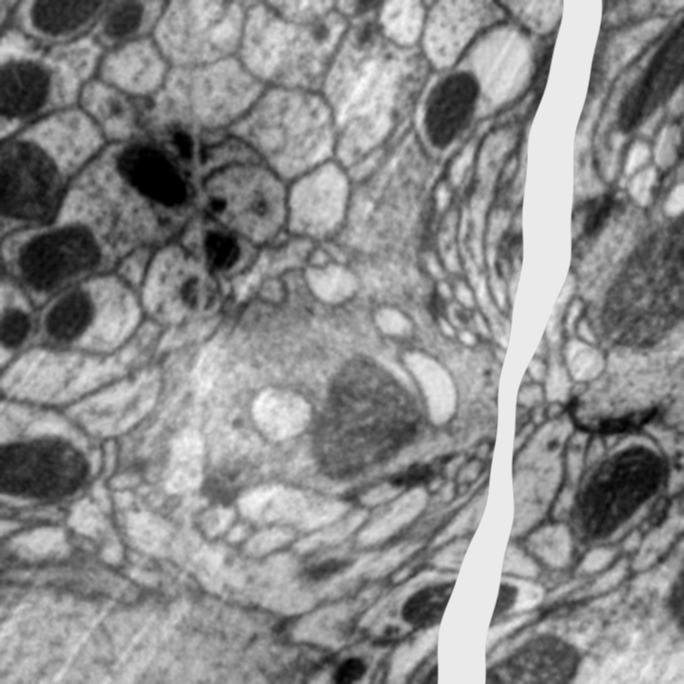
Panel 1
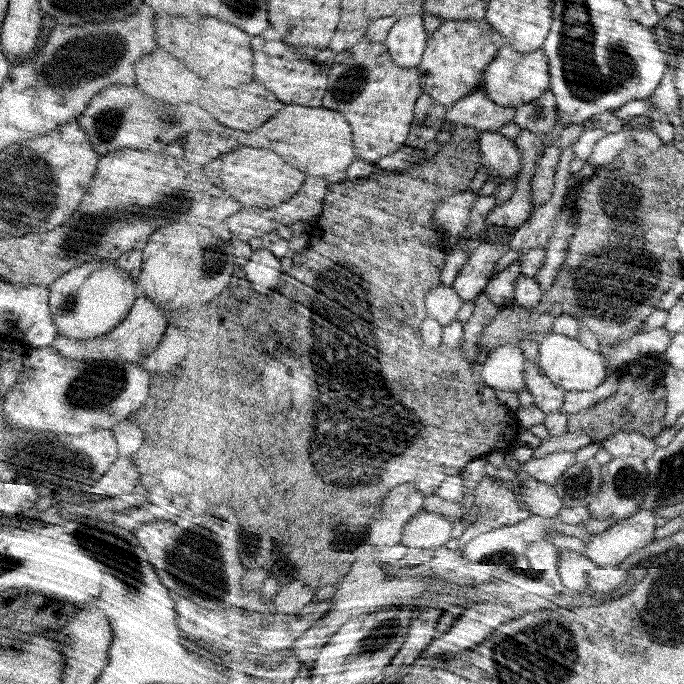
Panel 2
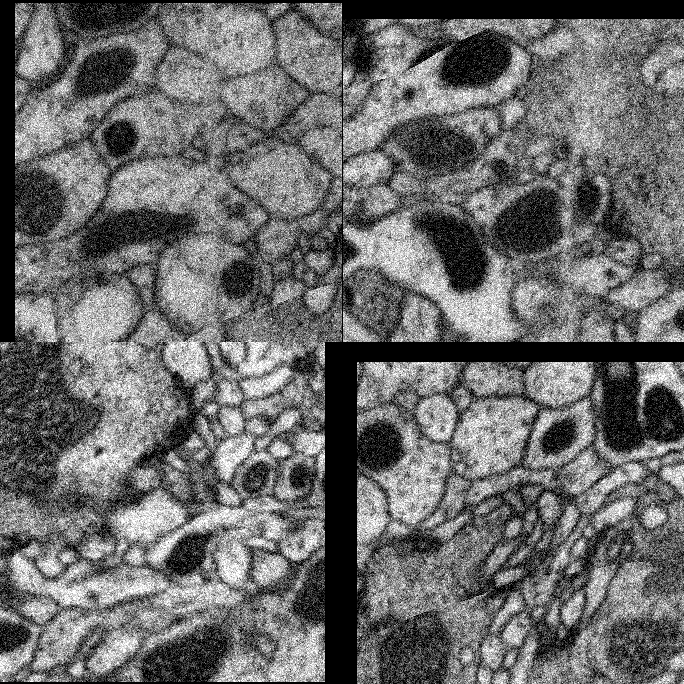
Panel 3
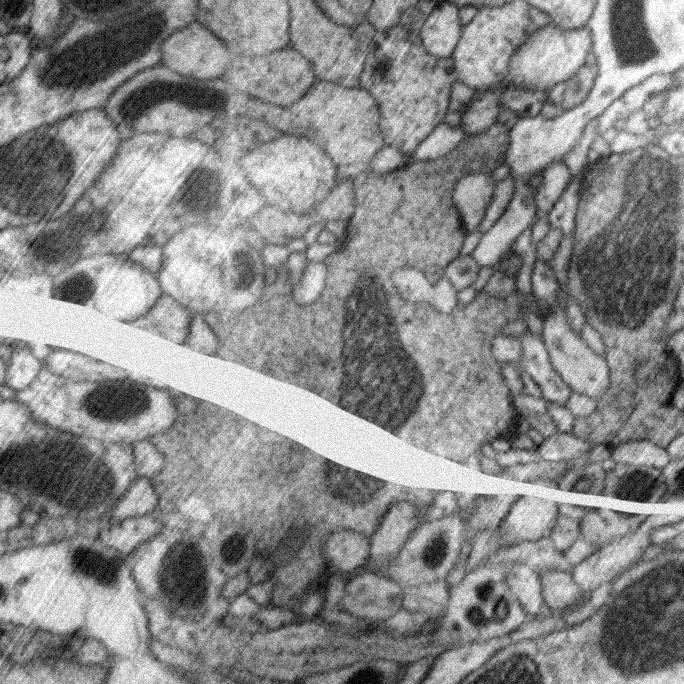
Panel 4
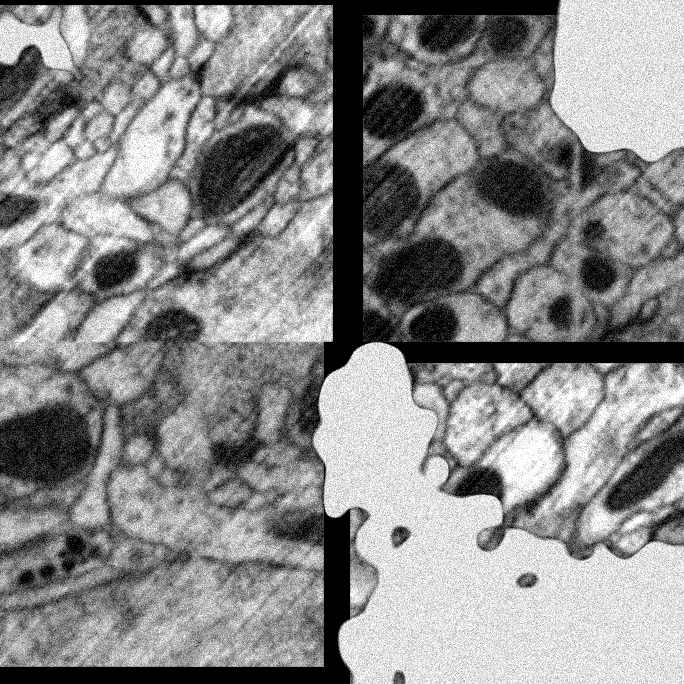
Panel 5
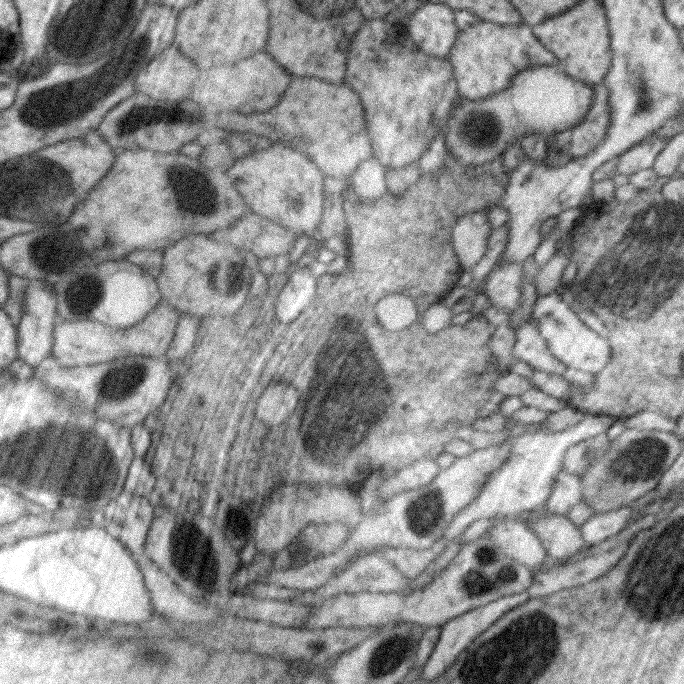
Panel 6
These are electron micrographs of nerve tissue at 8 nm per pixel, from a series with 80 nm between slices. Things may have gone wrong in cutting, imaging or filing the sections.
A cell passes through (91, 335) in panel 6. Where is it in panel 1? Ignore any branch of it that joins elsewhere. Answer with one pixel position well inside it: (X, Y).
(57, 380)

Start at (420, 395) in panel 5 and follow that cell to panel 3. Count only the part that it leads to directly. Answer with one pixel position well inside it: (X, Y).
(438, 416)

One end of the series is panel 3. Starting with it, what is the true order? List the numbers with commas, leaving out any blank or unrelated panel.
3, 2, 4, 6, 1, 5

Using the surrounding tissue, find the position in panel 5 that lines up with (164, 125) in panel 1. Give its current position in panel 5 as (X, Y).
(544, 145)

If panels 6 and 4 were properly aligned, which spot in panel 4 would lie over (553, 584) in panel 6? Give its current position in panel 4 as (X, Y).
(539, 628)

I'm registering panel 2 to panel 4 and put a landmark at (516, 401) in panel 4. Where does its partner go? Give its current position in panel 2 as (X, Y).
(507, 412)

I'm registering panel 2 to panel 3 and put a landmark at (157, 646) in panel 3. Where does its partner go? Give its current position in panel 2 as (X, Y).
(508, 637)

